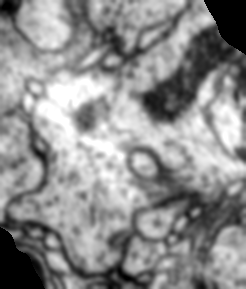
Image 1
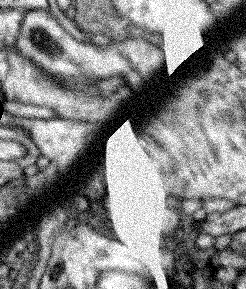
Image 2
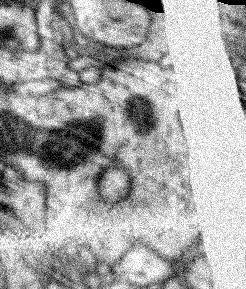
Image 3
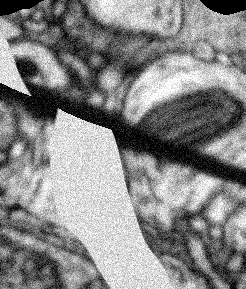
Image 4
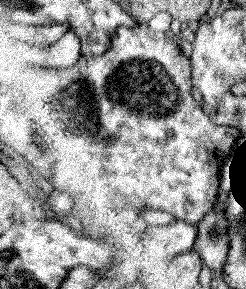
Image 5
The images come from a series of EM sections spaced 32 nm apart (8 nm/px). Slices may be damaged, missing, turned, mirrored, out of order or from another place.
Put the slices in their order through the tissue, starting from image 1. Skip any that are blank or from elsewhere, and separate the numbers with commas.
1, 3, 4, 2, 5

